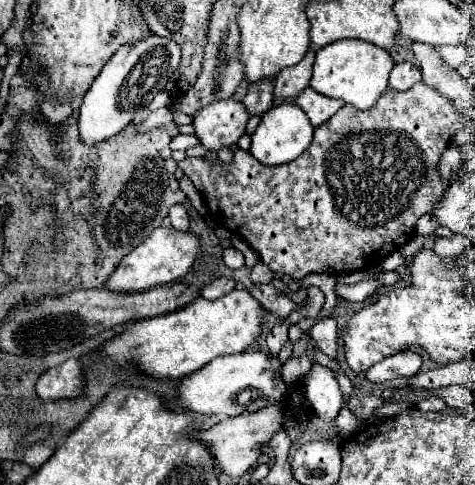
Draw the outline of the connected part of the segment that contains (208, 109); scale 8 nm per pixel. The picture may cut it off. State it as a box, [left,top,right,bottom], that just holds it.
[194,99,250,151]

